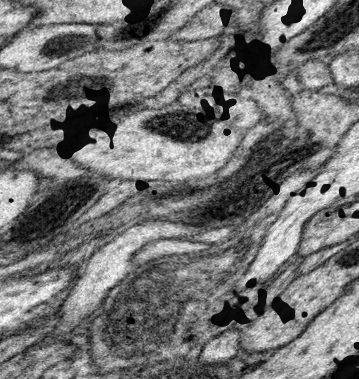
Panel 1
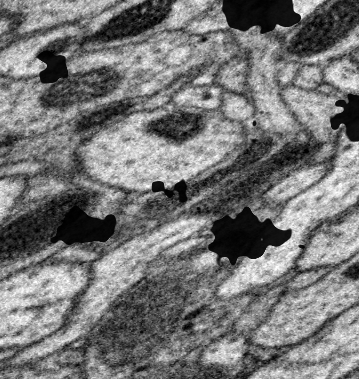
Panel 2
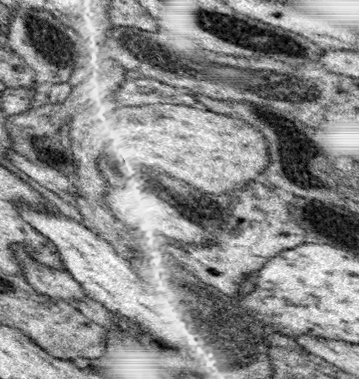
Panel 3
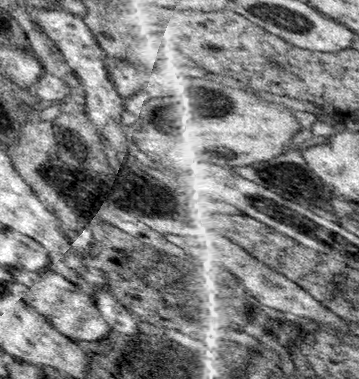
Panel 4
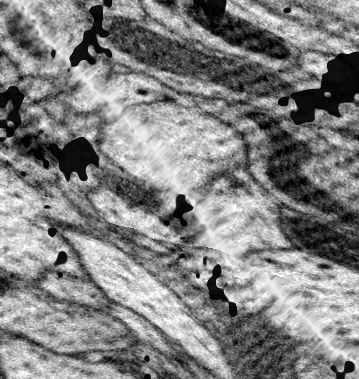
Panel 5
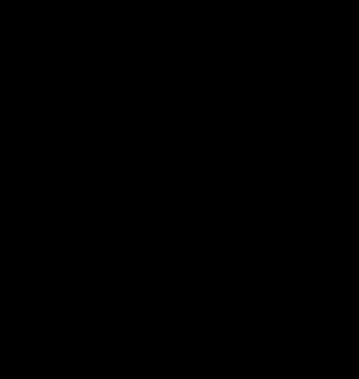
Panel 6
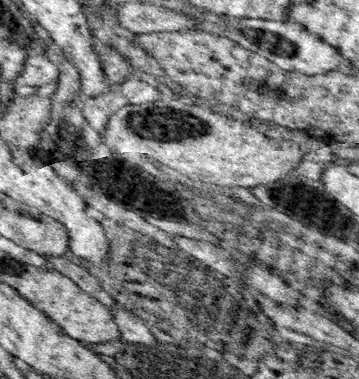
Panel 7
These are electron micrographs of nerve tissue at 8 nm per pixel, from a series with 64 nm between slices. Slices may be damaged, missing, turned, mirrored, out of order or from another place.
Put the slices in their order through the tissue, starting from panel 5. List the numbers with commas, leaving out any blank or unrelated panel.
5, 3, 2, 1, 7, 4

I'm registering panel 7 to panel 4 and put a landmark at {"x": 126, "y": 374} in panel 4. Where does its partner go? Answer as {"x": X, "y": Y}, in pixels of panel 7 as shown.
{"x": 133, "y": 375}

